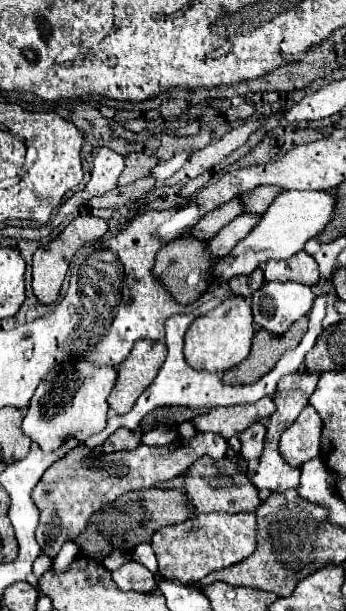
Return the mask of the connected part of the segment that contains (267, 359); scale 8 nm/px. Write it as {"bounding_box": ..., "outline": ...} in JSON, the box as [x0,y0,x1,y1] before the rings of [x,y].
{"bounding_box":[222,316,308,384],"outline":[[[308,316],[294,322],[290,330],[284,334],[272,334],[262,328],[256,330],[252,338],[250,356],[242,360],[238,366],[226,370],[222,374],[222,380],[226,384],[254,384],[258,378],[262,378],[274,368],[282,352],[292,350],[302,340],[306,328],[308,328]]]}

